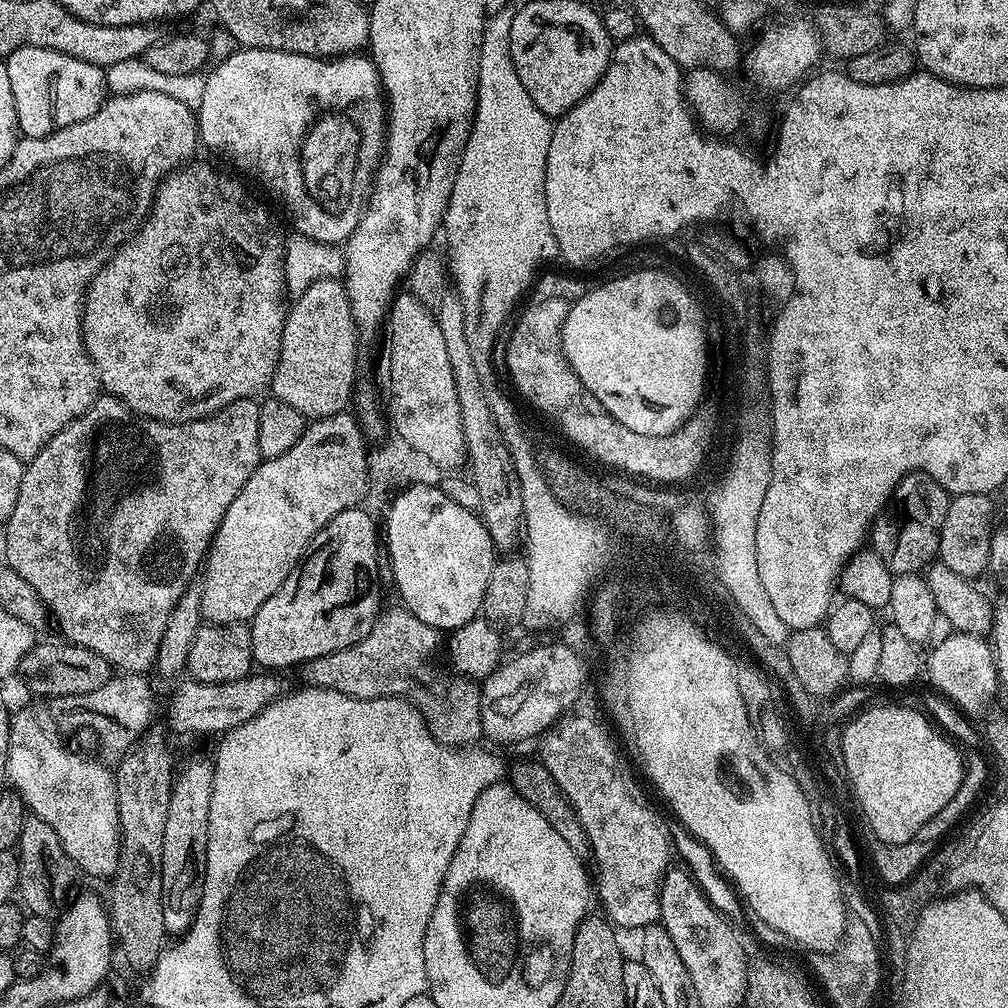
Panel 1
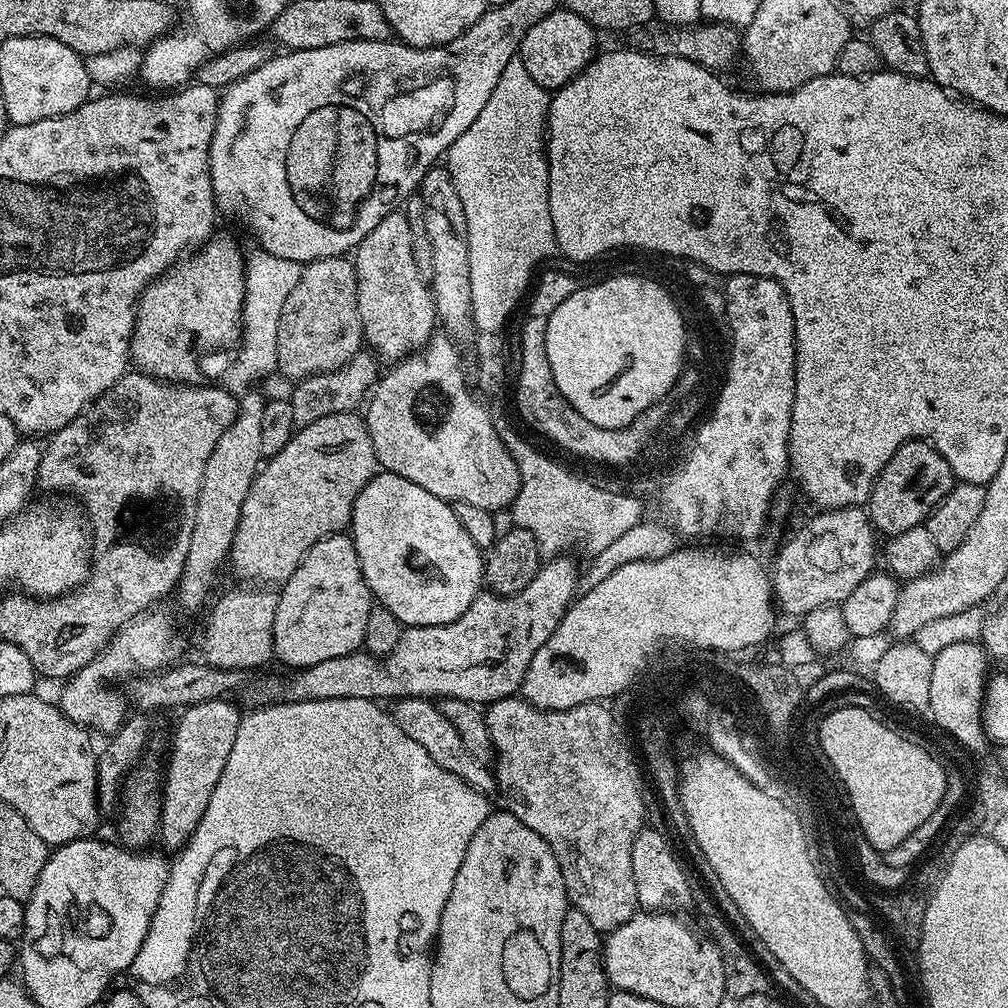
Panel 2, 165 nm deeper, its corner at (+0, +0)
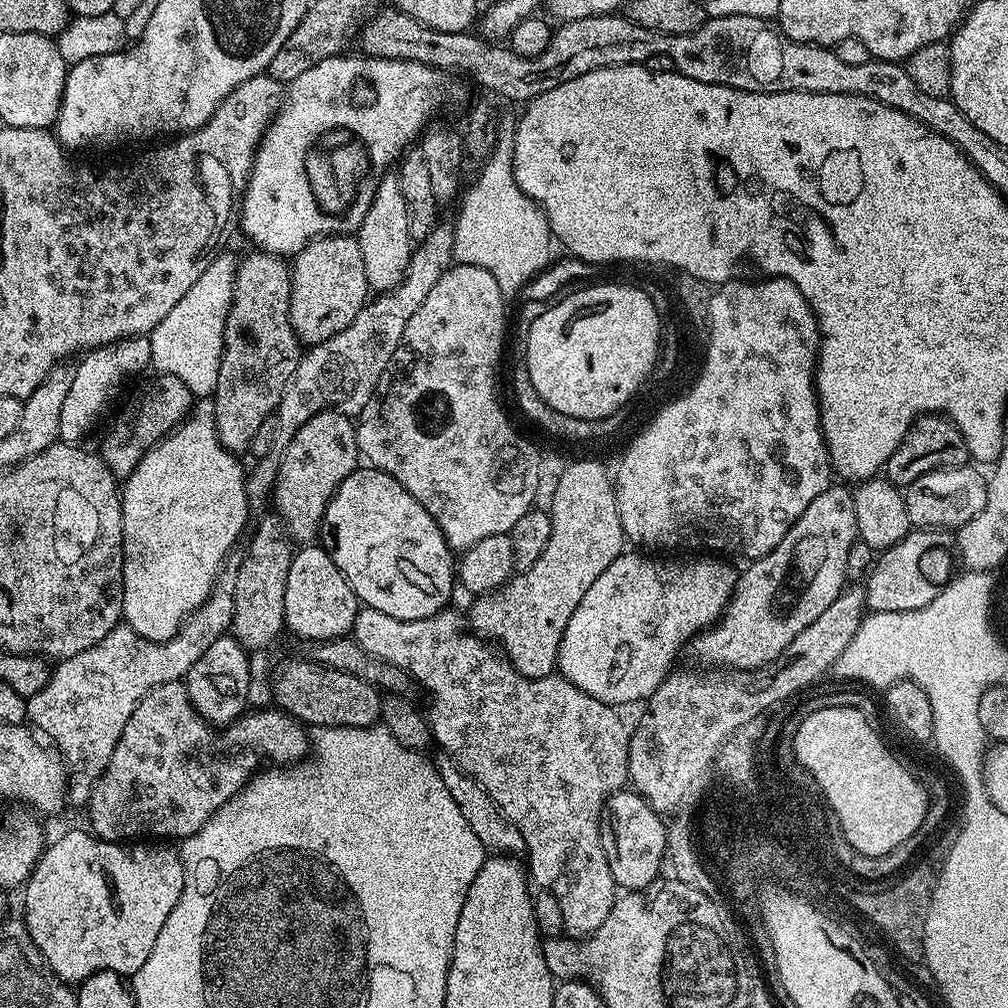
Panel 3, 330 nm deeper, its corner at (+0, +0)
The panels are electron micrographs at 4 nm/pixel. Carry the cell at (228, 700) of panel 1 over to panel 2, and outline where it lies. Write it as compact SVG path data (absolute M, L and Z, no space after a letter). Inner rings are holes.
M564 556L549 559L537 570L530 586L513 596L497 596L495 592L481 591L480 595L474 598L474 602L470 602L466 614L462 614L454 622L438 626L405 627L398 638L398 646L394 646L389 656L381 658L357 650L342 658L318 662L318 666L299 669L293 675L296 676L293 680L280 676L277 680L256 684L252 692L260 702L277 704L330 698L366 698L377 702L392 702L401 696L422 696L440 700L458 698L462 702L487 706L495 700L515 697L519 693L520 684L524 681L524 675L534 654L538 654L538 650L548 641L550 634L554 634L554 630L560 625L560 619L564 617L577 595L578 574L576 578L575 566L566 559L568 558Z

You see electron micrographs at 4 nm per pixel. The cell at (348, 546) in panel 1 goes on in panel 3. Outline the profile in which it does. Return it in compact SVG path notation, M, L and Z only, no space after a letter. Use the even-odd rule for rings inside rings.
M301 548L304 549L301 552L299 549L292 557L290 574L286 574L284 623L287 631L311 642L347 637L355 629L356 616L362 607L360 600L325 548Z

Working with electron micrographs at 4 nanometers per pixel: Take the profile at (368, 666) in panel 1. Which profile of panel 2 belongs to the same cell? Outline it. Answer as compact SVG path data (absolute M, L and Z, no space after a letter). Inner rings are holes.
M401 696L391 705L390 711L394 722L418 742L438 762L438 766L444 772L454 774L471 786L474 790L485 794L497 791L498 785L493 769L489 765L478 762L478 758L469 756L467 750L462 746L462 738L458 738L458 730L454 730L452 723L442 714L442 710L431 699L422 696Z

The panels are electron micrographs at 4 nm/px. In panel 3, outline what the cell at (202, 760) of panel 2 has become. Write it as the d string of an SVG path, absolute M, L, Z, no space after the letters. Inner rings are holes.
M225 634L207 648L206 654L202 654L194 666L190 666L186 677L188 697L196 713L209 724L227 726L245 715L249 707L248 691L252 688L252 664L248 656L235 636Z

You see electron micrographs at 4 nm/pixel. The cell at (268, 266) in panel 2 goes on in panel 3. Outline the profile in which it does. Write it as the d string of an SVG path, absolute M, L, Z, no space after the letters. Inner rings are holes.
M217 254L202 270L202 278L186 290L186 295L158 322L150 334L151 367L159 375L182 378L193 397L208 398L218 386L220 359L224 353L224 323L232 305L232 291L236 281L237 257Z

